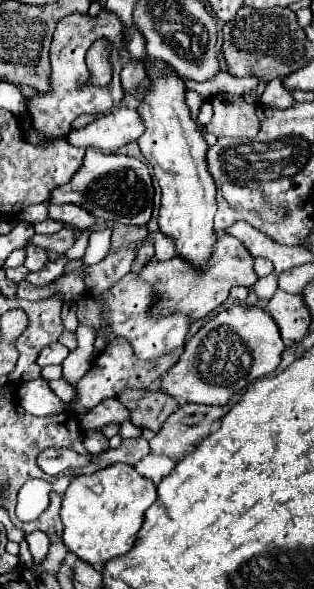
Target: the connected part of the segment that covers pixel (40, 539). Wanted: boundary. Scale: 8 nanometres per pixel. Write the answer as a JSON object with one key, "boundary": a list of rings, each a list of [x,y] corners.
{"boundary":[[[32,532],[26,536],[28,544],[30,544],[30,552],[34,556],[34,566],[40,566],[46,556],[48,556],[48,546],[50,546],[50,540],[44,532]]]}

